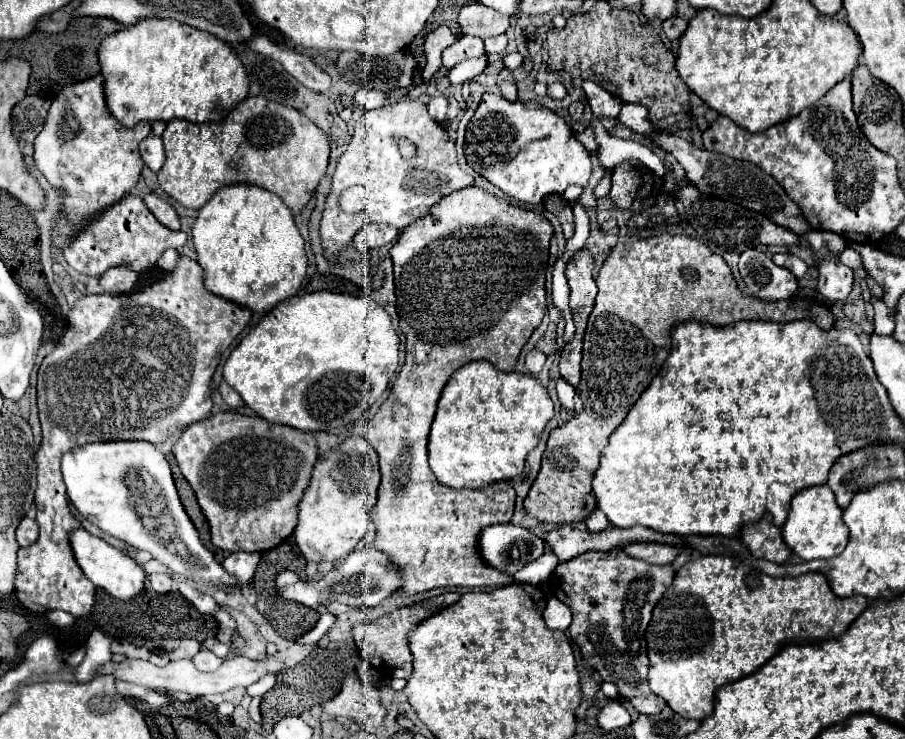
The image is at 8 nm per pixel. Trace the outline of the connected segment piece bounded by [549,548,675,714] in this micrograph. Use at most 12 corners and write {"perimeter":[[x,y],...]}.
{"perimeter":[[621,548],[561,562],[549,590],[585,660],[639,714],[645,630],[675,578]]}

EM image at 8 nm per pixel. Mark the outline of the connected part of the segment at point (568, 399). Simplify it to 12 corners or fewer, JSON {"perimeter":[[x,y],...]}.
{"perimeter":[[557,382],[557,396],[561,406],[575,414],[575,388]]}

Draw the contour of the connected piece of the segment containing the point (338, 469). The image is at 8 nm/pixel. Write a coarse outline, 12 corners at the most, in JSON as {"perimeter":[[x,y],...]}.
{"perimeter":[[349,436],[319,456],[295,544],[337,562],[371,524],[377,454]]}

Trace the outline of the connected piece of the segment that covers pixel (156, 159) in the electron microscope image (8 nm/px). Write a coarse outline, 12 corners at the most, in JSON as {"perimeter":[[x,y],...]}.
{"perimeter":[[147,136],[141,144],[141,158],[149,170],[159,172],[165,162],[163,142]]}

